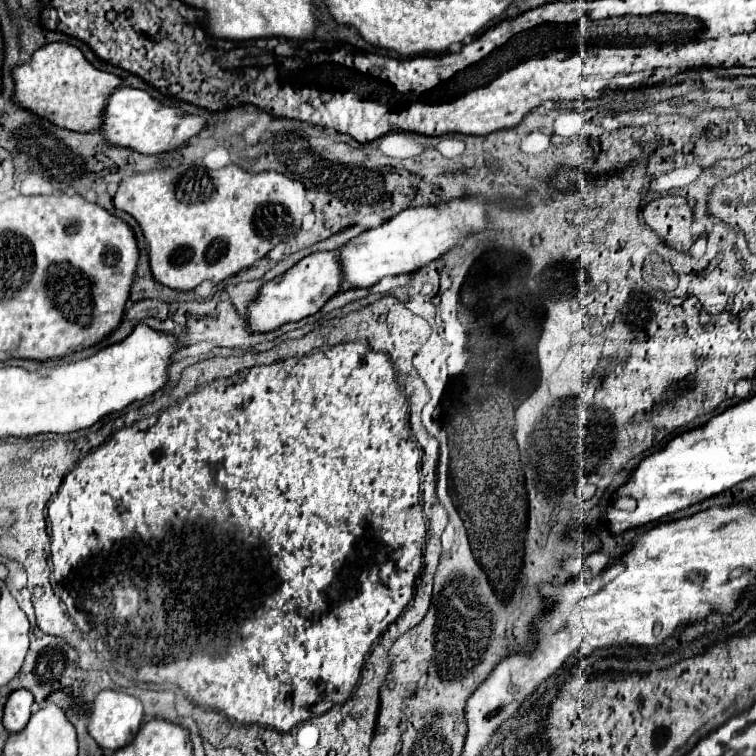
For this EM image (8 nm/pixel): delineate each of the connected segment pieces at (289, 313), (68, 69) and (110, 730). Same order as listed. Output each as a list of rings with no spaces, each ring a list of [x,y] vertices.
[[[338,251],[312,253],[298,261],[292,269],[266,283],[260,291],[260,297],[250,305],[248,325],[254,331],[270,331],[288,321],[300,321],[308,315],[314,315],[324,307],[324,303],[340,291],[342,269],[338,269]]]
[[[50,43],[40,47],[32,61],[12,71],[16,93],[14,101],[28,111],[54,121],[54,125],[70,131],[94,131],[102,127],[102,109],[106,109],[106,97],[122,83],[114,73],[96,69],[82,51],[70,43]]]
[[[104,689],[90,709],[88,733],[104,751],[114,751],[134,739],[142,715],[142,703],[136,697]]]

